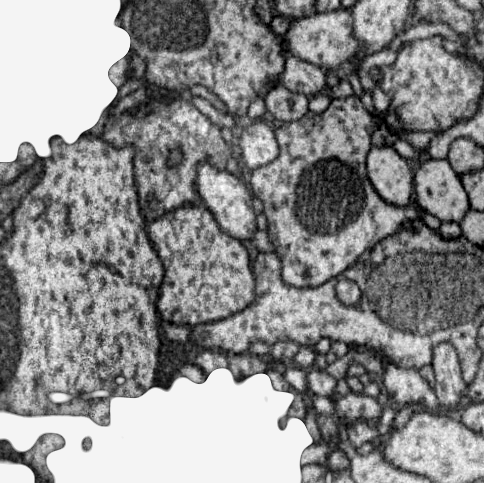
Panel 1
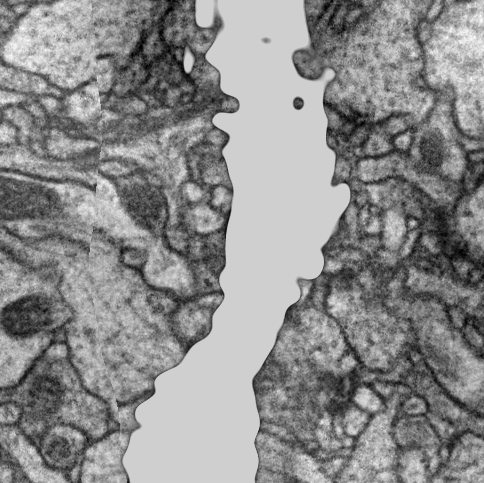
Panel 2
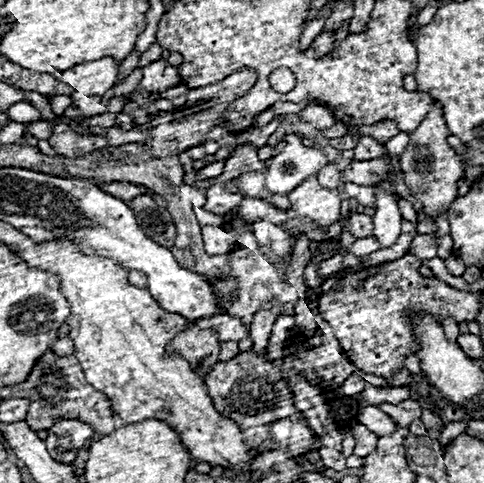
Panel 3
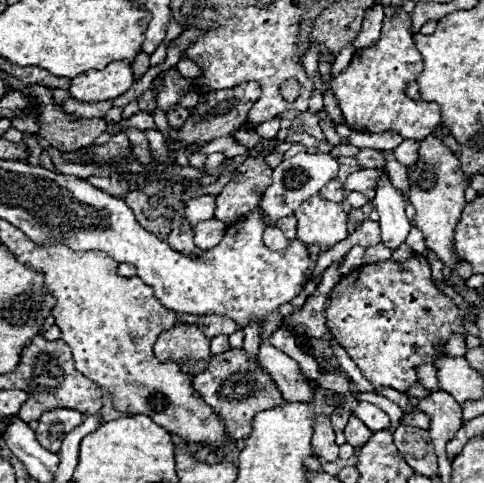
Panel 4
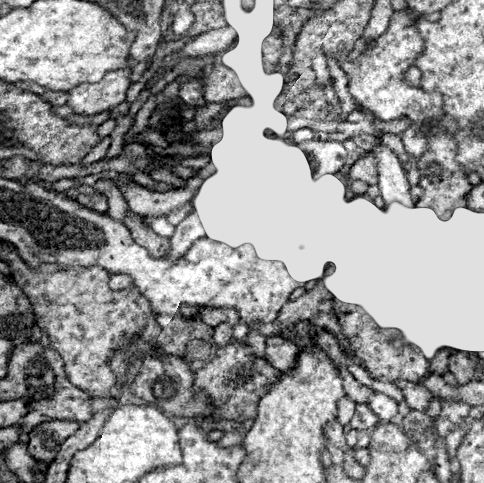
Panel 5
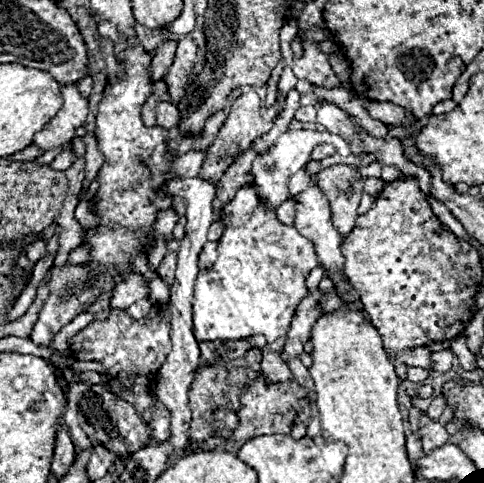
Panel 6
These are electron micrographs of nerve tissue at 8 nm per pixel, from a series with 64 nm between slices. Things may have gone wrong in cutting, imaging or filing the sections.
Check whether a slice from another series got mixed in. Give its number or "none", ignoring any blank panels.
1

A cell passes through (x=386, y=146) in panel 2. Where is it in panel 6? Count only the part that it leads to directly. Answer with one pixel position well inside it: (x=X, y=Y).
(x=305, y=114)

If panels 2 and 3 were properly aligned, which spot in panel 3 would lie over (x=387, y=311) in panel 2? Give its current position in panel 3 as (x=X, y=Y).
(x=380, y=314)

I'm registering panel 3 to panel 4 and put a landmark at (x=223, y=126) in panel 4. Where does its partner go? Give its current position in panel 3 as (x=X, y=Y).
(x=215, y=118)

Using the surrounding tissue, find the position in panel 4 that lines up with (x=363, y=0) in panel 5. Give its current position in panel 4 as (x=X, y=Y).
(x=356, y=13)

